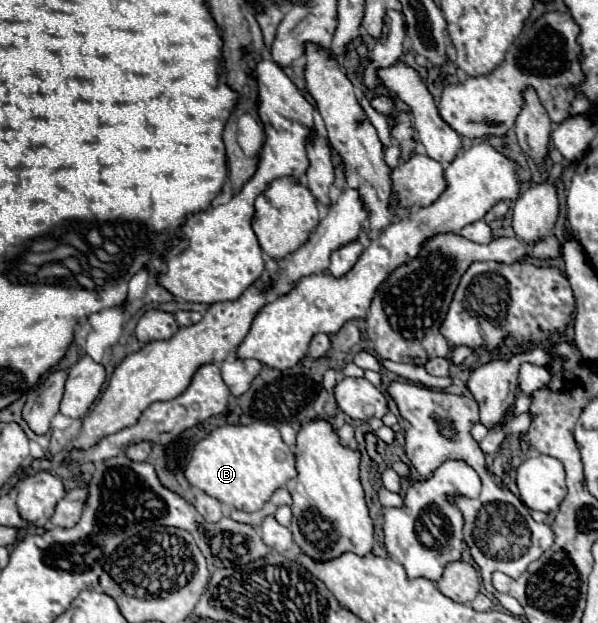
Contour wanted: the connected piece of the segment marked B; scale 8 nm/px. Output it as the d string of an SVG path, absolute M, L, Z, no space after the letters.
M267 423L225 425L197 441L183 471L185 479L199 491L239 511L259 511L267 497L297 475L295 453L283 443L277 427Z

